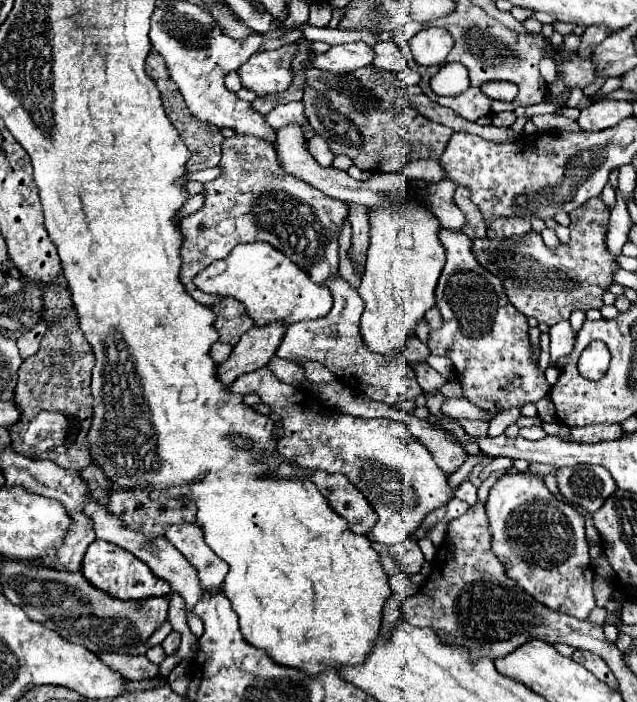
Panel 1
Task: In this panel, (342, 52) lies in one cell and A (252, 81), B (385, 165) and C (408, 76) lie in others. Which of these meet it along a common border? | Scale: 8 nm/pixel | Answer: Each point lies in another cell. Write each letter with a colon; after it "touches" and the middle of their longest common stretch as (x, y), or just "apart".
A: apart
B: touches (339, 74)
C: apart

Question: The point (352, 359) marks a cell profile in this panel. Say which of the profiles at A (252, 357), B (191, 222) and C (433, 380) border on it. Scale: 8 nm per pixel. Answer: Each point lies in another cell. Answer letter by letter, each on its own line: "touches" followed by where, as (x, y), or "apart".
A: touches (280, 340)
B: touches (329, 277)
C: touches (416, 378)

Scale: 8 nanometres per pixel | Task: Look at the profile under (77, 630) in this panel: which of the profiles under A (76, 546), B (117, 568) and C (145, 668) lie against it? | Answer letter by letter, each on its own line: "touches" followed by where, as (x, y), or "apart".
A: touches (63, 571)
B: touches (103, 591)
C: touches (111, 652)

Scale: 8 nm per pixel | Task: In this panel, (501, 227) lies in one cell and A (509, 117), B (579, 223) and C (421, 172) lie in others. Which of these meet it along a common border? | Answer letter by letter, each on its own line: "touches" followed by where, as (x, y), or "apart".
A: apart
B: touches (508, 237)
C: apart

